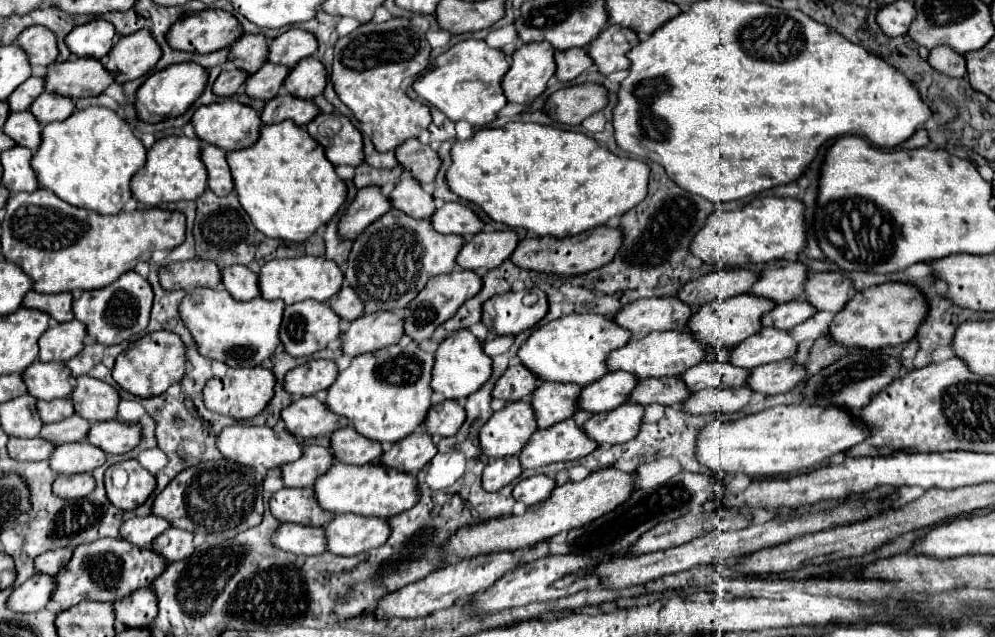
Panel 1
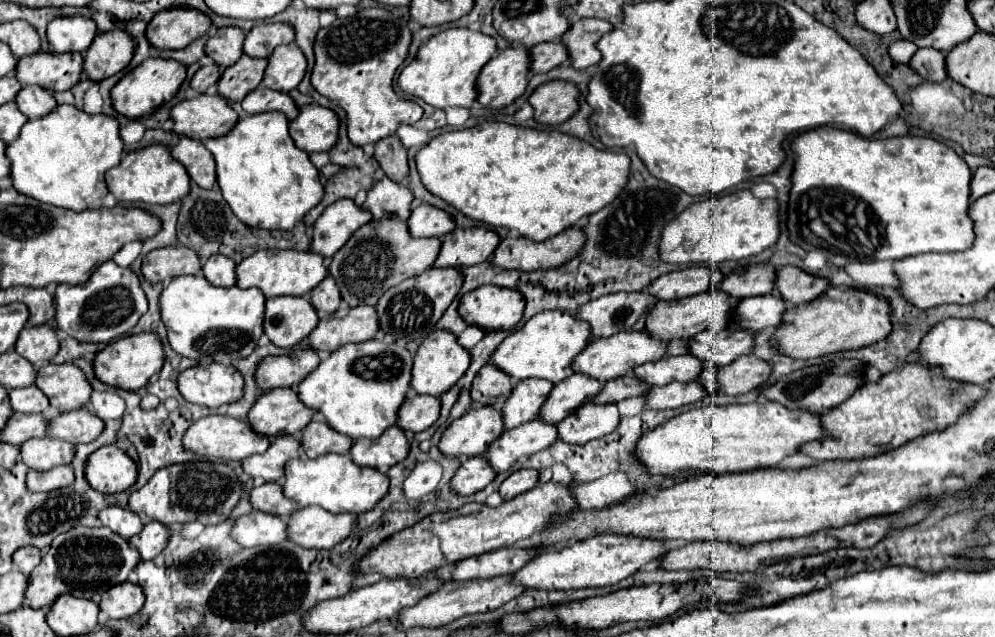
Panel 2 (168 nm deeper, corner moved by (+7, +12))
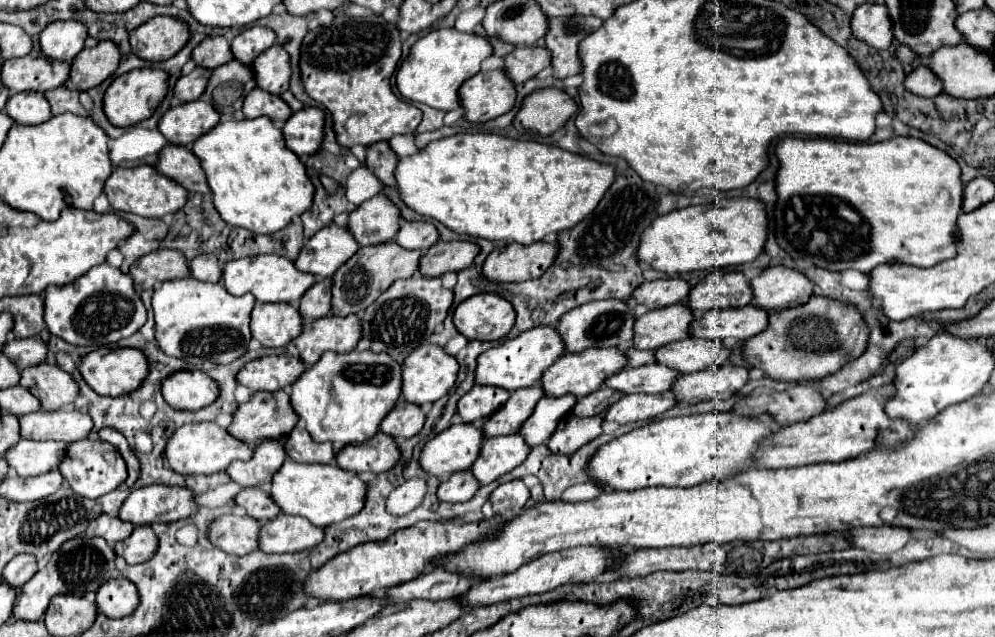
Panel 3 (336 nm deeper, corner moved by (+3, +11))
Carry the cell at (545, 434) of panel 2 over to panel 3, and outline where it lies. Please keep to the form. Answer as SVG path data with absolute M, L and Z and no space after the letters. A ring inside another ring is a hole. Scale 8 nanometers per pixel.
M517 433L507 437L491 437L491 439L485 439L483 449L479 451L479 457L469 471L479 481L479 485L489 485L497 477L521 465L527 453L529 453L529 447L523 441L523 437L519 437Z

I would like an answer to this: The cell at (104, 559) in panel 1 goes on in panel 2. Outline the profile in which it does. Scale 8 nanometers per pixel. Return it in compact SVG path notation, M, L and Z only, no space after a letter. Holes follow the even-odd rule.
M75 526L53 540L41 564L37 564L35 572L29 574L29 588L25 592L25 600L31 608L43 610L47 610L61 594L87 596L93 600L111 586L125 582L131 570L135 570L135 566L139 564L139 560L139 552L131 548L127 540L115 534L113 530L105 526Z

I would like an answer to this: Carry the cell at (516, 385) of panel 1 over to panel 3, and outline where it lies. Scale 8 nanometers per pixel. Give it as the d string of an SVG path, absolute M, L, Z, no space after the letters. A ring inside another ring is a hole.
M475 385L457 403L457 415L461 417L463 423L477 423L481 419L487 419L491 413L495 413L507 399L509 399L509 393L505 389Z

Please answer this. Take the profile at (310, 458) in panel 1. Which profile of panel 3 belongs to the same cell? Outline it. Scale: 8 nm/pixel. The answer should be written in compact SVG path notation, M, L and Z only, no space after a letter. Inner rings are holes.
M263 441L263 445L253 449L253 457L249 461L233 461L225 473L241 487L265 489L267 477L271 477L271 473L275 473L275 469L279 469L285 459L287 455L283 455L281 441Z

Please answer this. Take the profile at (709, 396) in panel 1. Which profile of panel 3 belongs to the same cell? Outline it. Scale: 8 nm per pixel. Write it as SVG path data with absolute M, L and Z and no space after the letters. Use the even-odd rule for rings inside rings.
M671 391L657 395L623 395L619 401L607 407L607 411L603 413L603 421L617 421L623 425L641 419L653 419L673 405L675 397Z

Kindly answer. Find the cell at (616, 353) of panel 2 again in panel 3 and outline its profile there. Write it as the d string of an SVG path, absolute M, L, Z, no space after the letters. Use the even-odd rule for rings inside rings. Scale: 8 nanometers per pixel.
M585 349L581 353L567 353L561 355L541 377L539 385L543 389L543 395L547 397L561 397L561 395L575 395L585 397L587 393L597 391L611 373L617 373L621 367L627 365L625 355L619 349Z

